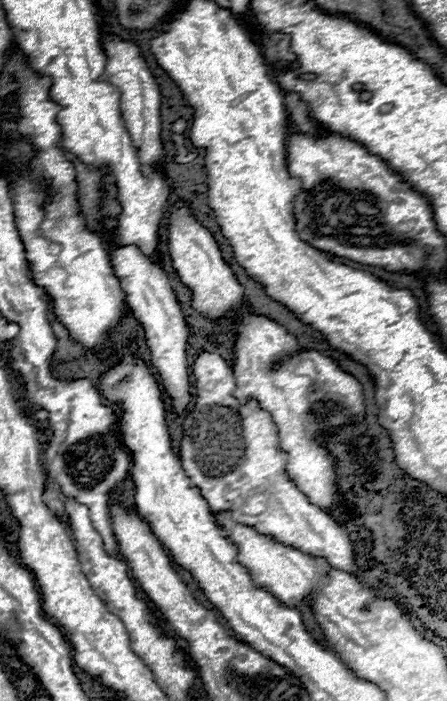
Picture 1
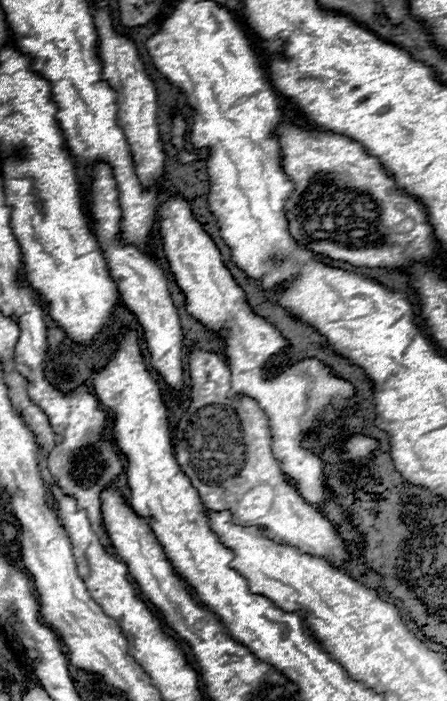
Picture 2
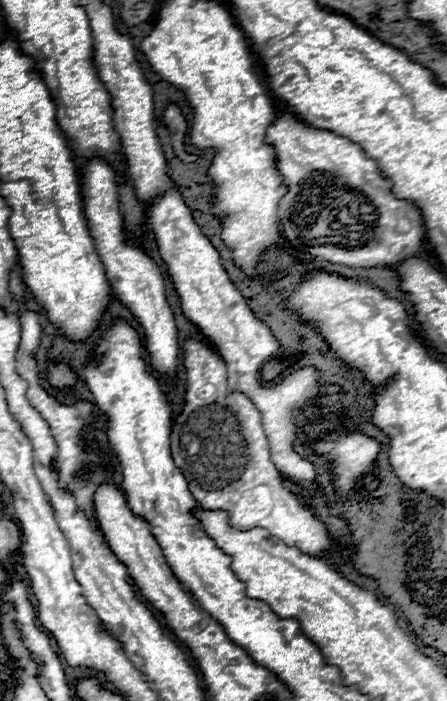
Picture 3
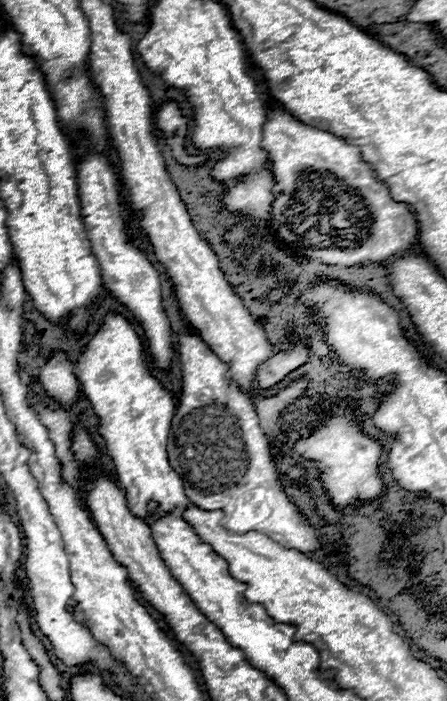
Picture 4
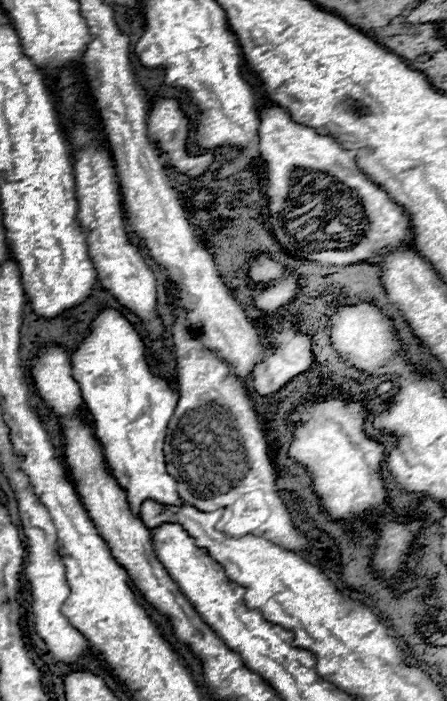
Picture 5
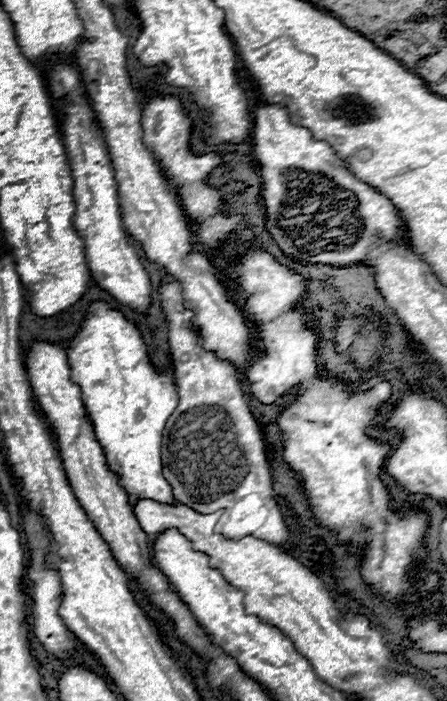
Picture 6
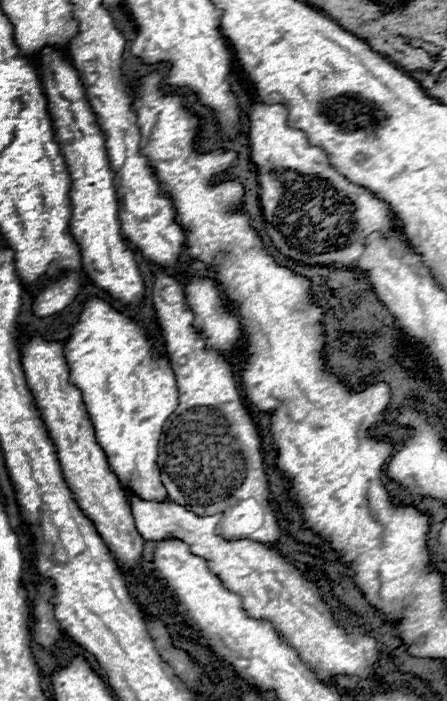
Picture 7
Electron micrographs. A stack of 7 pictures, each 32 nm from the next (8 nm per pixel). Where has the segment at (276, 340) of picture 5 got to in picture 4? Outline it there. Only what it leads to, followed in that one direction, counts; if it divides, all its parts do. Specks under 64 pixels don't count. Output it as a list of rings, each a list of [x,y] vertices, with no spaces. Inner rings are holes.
[[[296,338],[296,346],[294,348],[286,348],[280,354],[268,358],[256,370],[256,384],[260,388],[272,388],[280,380],[284,380],[284,376],[288,376],[288,372],[300,368],[306,360],[308,360],[306,340],[304,338]]]

